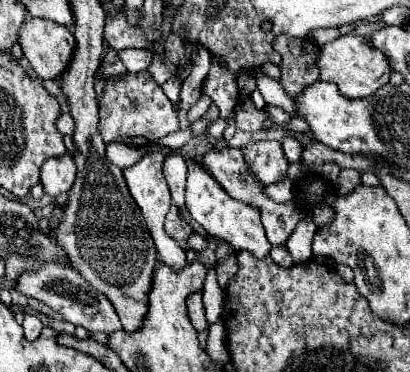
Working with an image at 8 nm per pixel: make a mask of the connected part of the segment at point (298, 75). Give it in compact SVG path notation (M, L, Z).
M278 35L278 39L274 39L274 49L282 57L280 83L290 97L300 95L308 85L318 81L320 73L316 67L316 59L320 49L310 37L294 39Z

